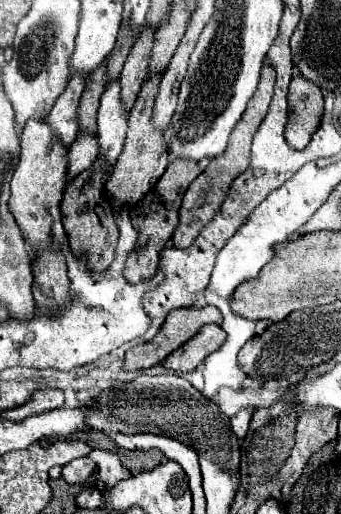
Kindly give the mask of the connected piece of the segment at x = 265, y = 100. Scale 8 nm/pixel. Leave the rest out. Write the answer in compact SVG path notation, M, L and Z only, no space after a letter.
M267 63L261 71L259 87L257 87L255 95L251 97L251 103L247 105L247 109L243 113L243 119L235 125L235 131L231 133L231 143L227 145L227 151L219 159L213 159L207 165L207 169L187 189L187 193L183 197L181 211L179 211L181 221L179 221L179 227L173 235L175 247L183 249L183 247L191 245L197 239L201 229L207 223L211 223L215 213L221 209L221 205L227 199L227 193L231 189L231 183L237 179L237 175L241 175L249 167L249 163L251 163L251 141L253 141L253 135L255 135L257 127L261 125L261 119L267 115L267 109L269 109L269 103L271 103L271 97L273 97L273 87L275 87L275 67L271 63Z

